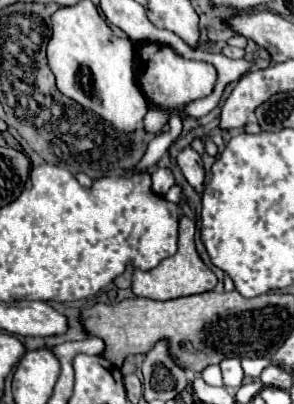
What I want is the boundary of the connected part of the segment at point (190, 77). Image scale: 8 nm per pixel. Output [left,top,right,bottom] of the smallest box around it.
[134,41,216,133]

